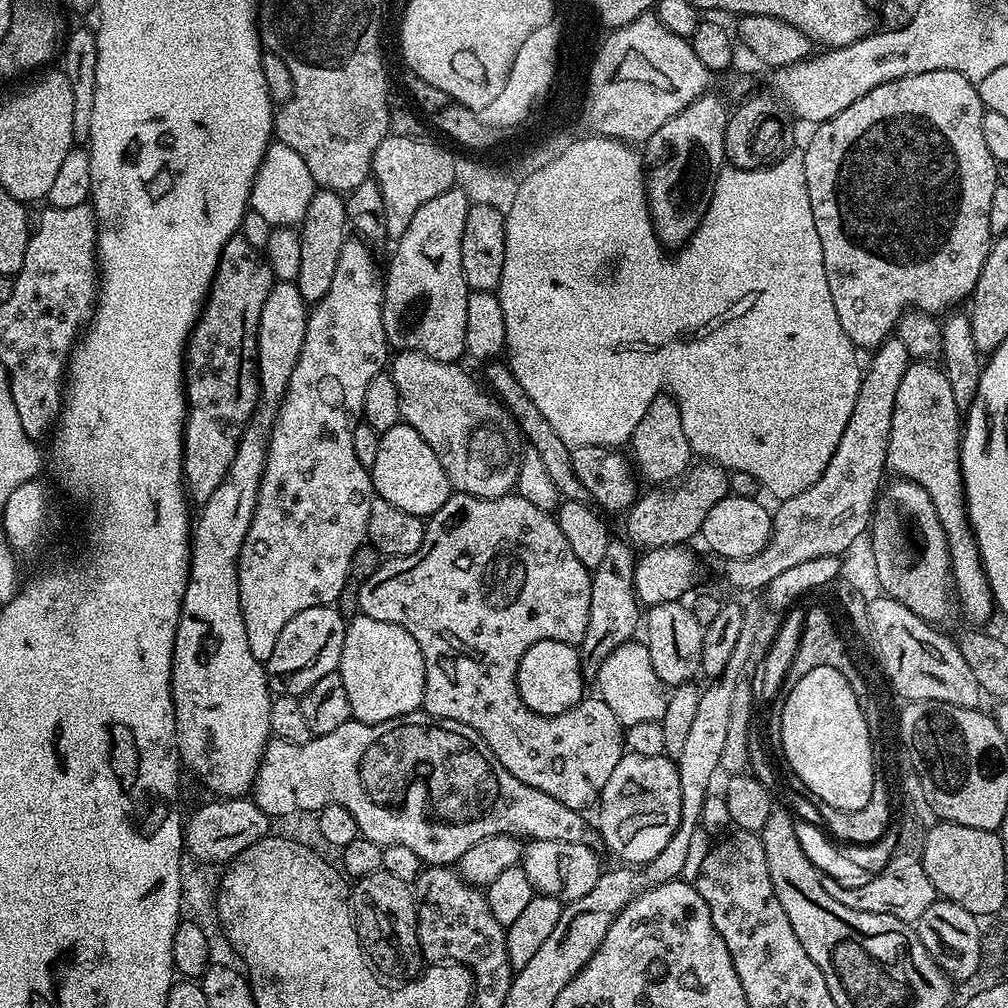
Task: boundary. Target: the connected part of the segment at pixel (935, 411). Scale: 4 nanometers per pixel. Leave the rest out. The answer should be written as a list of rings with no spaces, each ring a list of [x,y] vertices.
[[[912,362],[909,364],[908,369],[902,376],[901,386],[895,395],[893,421],[890,422],[890,438],[887,459],[887,471],[895,474],[899,479],[909,480],[918,486],[922,486],[926,490],[926,494],[930,496],[934,504],[934,510],[938,514],[938,518],[942,522],[945,532],[948,533],[948,557],[952,562],[952,584],[954,585],[954,596],[958,601],[958,608],[964,611],[964,616],[968,620],[973,620],[973,625],[984,626],[988,619],[991,618],[992,612],[994,613],[994,601],[992,599],[992,587],[988,584],[988,579],[984,573],[984,565],[980,563],[980,551],[976,545],[976,537],[972,535],[972,530],[968,522],[968,505],[964,503],[964,475],[960,469],[960,445],[962,443],[962,416],[960,420],[960,412],[962,412],[961,405],[956,403],[954,398],[954,390],[952,383],[948,381],[947,374],[944,373],[943,367],[937,366],[932,362]]]

